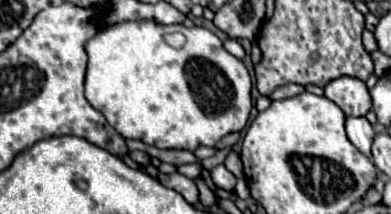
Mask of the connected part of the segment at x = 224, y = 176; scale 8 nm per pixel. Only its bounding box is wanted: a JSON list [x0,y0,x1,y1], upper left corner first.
[210,164,236,192]

